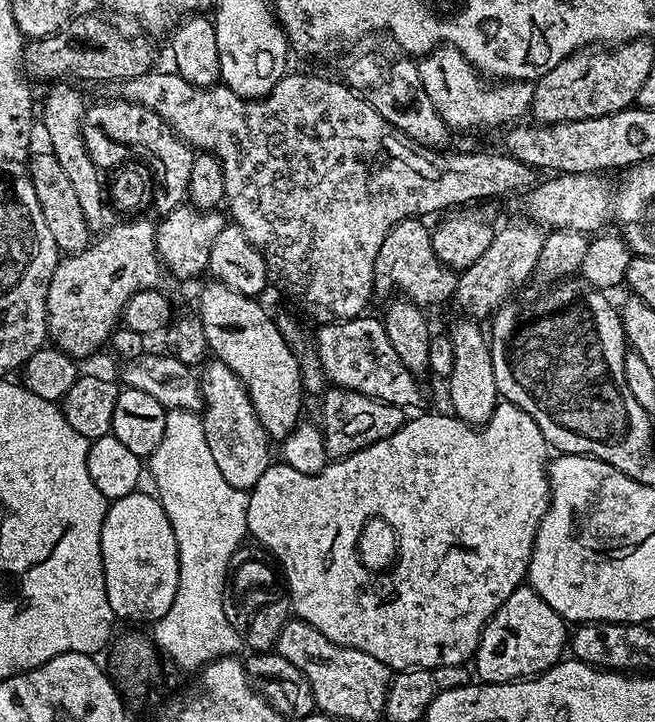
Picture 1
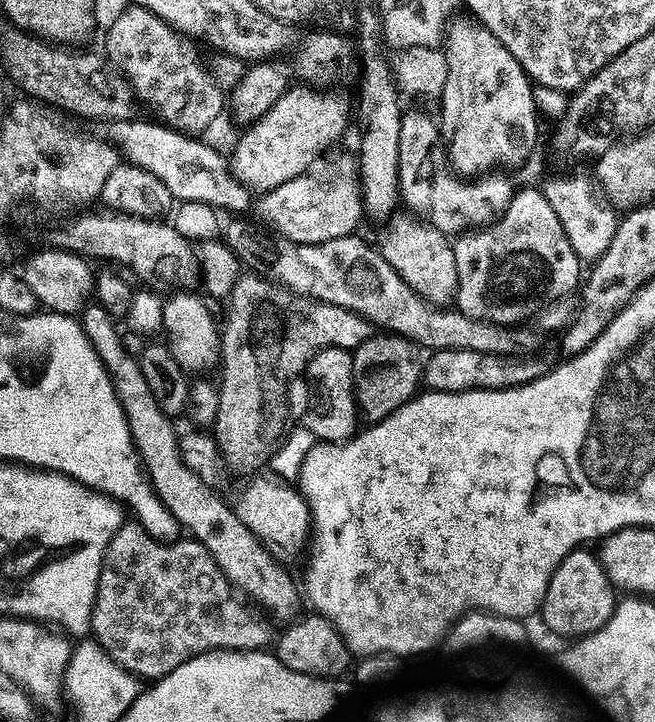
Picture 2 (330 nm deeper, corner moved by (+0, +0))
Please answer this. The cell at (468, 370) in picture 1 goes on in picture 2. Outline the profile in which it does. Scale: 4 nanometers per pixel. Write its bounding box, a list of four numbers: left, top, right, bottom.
[381,214,459,307]

